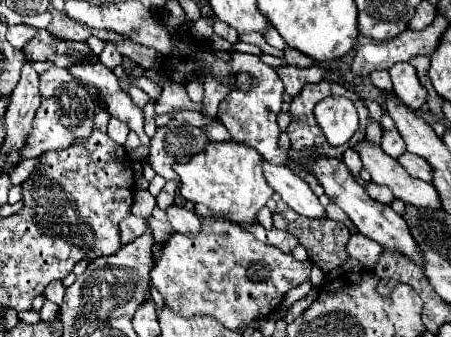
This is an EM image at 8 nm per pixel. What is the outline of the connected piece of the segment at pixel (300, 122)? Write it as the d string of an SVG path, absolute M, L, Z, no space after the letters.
M318 81L318 83L308 83L302 87L302 93L290 103L290 115L292 115L292 123L286 129L290 143L294 149L300 151L306 147L318 149L322 155L330 155L330 157L342 157L342 151L332 149L326 143L326 137L322 135L316 119L314 119L314 107L320 99L324 99L326 95L348 95L358 111L360 117L360 127L366 127L370 121L370 113L364 105L364 101L360 97L354 97L356 93L348 91L344 85L334 83L334 81Z

